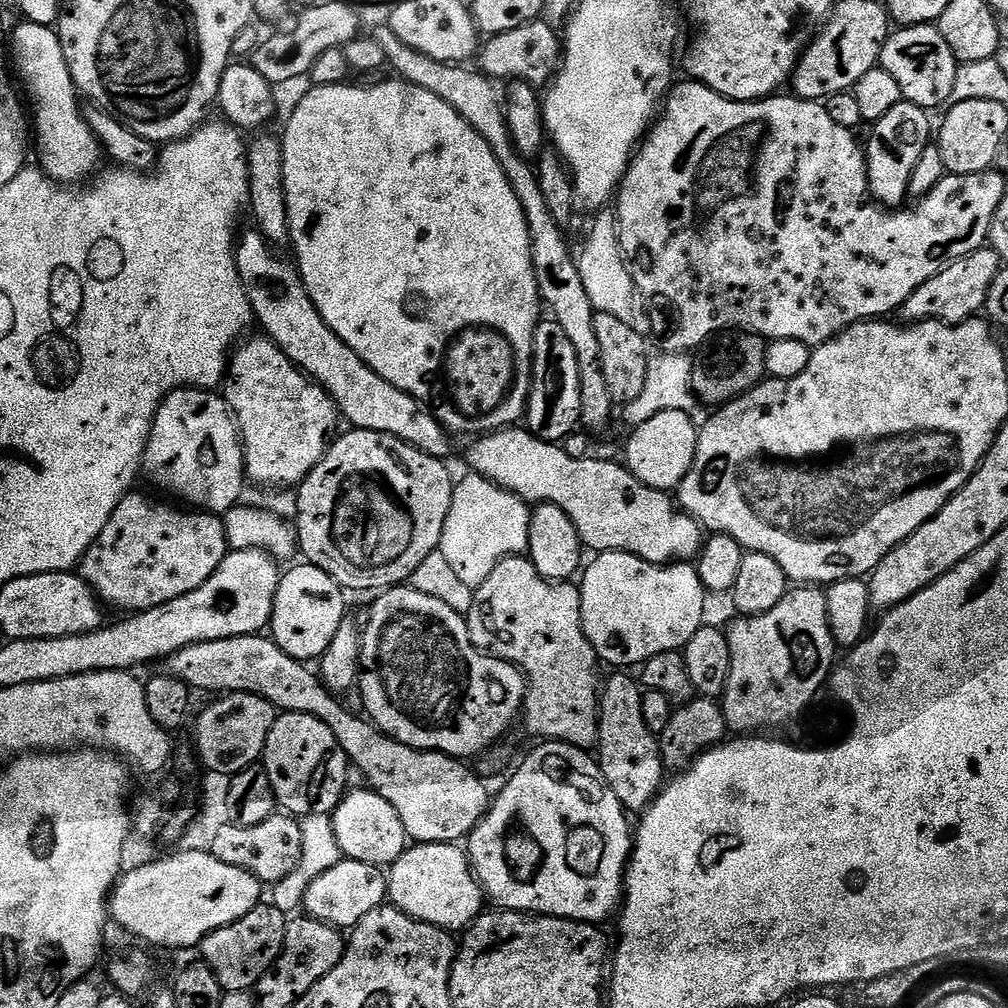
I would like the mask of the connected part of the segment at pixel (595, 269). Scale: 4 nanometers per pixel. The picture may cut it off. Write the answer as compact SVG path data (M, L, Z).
M600 210L595 213L596 221L592 224L592 229L588 232L588 241L584 244L584 249L578 252L578 263L582 274L582 286L586 286L586 294L590 296L590 302L597 312L614 314L614 318L622 318L631 321L632 307L637 307L638 297L636 286L632 283L632 274L624 254L620 251L620 233L616 230L616 214L612 210Z

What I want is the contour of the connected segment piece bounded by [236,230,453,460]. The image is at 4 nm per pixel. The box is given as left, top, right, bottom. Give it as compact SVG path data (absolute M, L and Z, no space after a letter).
M259 230L251 231L239 233L236 241L236 269L246 298L252 307L255 323L260 323L259 331L275 342L278 350L282 350L282 354L286 354L286 358L290 358L290 362L294 362L294 366L298 366L304 375L326 389L336 404L337 413L343 419L345 416L352 428L390 434L422 450L422 454L430 454L439 460L448 458L452 452L453 437L434 418L432 411L419 404L410 394L398 390L398 386L390 386L386 378L374 374L374 370L370 370L370 366L366 366L366 362L362 362L362 358L358 358L358 354L354 354L354 350L350 350L350 346L346 346L346 342L342 342L342 338L338 338L338 334L334 334L330 326L326 326L326 322L320 317L320 311L314 306L310 294L304 288L295 263L291 259L283 260L276 253L279 251Z

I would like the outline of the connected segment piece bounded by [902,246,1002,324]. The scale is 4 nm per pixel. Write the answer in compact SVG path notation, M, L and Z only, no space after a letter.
M990 246L958 258L953 264L934 274L934 278L922 282L922 286L918 286L918 290L914 290L910 298L906 298L902 309L905 321L943 320L946 324L961 324L964 320L973 319L979 313L976 311L979 308L981 311L987 305L990 286L1001 267L1000 255Z

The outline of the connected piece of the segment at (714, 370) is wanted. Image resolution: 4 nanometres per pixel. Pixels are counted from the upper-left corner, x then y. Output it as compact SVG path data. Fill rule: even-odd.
M724 334L709 340L692 365L692 392L697 401L704 406L723 406L756 387L766 376L767 349L763 336L751 334Z

